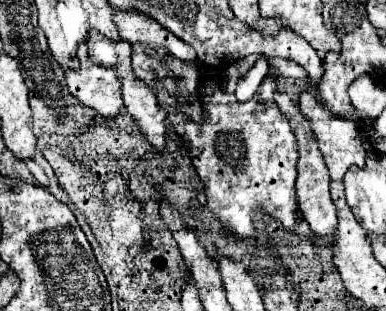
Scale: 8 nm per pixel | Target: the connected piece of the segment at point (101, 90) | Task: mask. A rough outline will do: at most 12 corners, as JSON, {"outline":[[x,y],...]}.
{"outline":[[78,46],[80,70],[66,72],[68,90],[104,118],[122,110],[110,68],[92,64]]}

